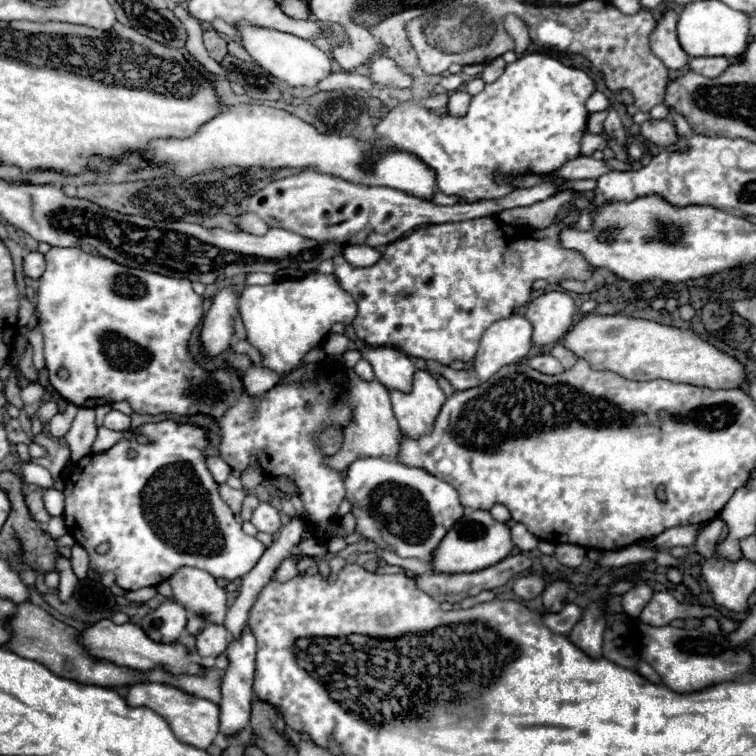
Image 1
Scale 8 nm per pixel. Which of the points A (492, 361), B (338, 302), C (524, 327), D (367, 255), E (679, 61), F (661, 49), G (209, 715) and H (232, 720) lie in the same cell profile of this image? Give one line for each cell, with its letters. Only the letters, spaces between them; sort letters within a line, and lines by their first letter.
A C
B
D
E F
G
H

